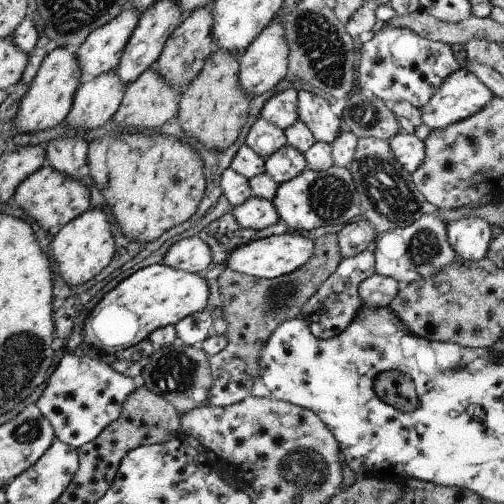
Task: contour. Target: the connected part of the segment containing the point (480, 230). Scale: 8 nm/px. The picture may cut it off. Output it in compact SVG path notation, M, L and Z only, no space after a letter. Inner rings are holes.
M478 217L461 218L446 222L449 246L462 261L477 261L486 256L489 241L495 230L487 221Z

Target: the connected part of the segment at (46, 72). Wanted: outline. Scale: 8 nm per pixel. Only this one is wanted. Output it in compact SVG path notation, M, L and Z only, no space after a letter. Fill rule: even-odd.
M55 46L41 61L33 80L29 83L27 92L19 100L17 114L13 118L13 127L16 132L41 132L60 124L69 112L75 89L82 81L81 70L77 68L76 54L67 48Z

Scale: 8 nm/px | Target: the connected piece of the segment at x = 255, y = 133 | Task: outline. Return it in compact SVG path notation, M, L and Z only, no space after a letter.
M257 117L251 128L247 130L244 143L262 159L271 156L278 148L286 144L286 136L283 130L272 122Z

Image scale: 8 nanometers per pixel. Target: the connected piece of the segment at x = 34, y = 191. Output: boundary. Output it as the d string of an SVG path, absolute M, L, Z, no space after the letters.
M44 164L33 174L30 174L13 193L13 204L19 206L29 218L33 218L43 230L48 231L53 226L63 226L69 220L77 218L77 215L85 212L89 206L91 194L79 182L79 178L63 176L61 172L53 170L51 166Z

